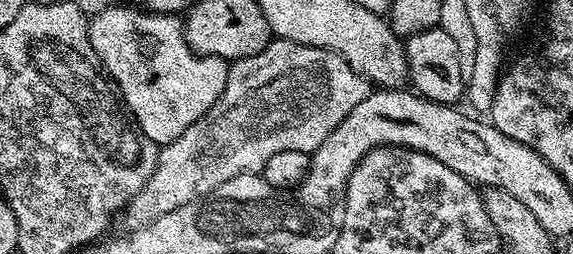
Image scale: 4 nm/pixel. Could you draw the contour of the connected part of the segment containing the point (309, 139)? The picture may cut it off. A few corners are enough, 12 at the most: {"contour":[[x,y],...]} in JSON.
{"contour":[[271,39],[124,209],[143,228],[283,150],[372,91],[337,52]]}

